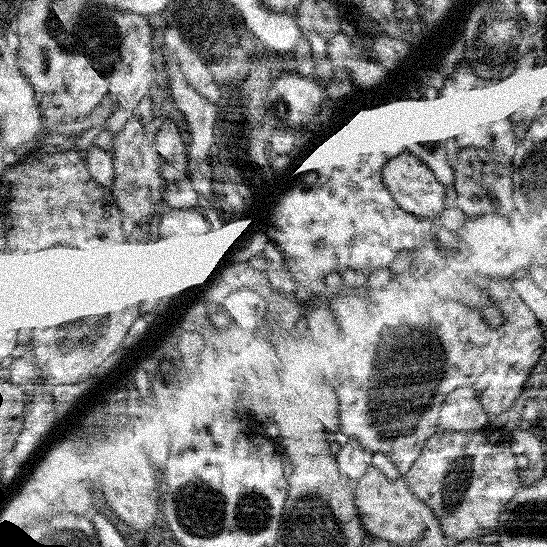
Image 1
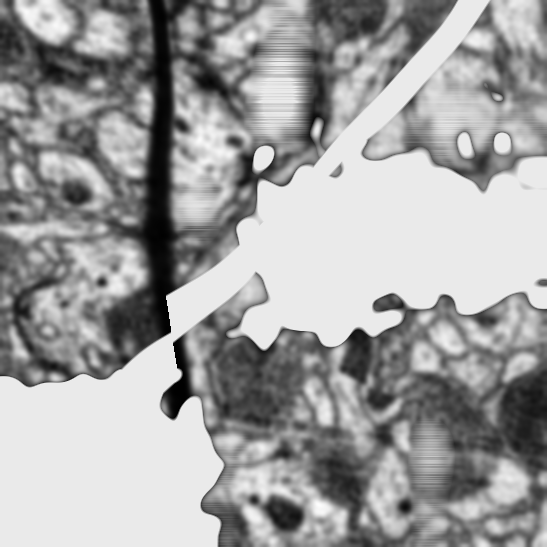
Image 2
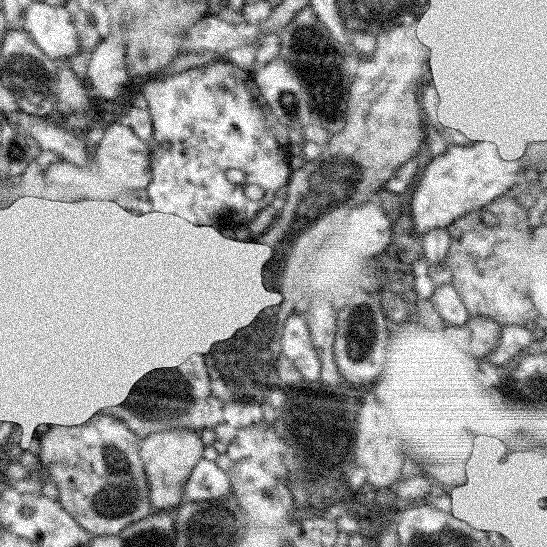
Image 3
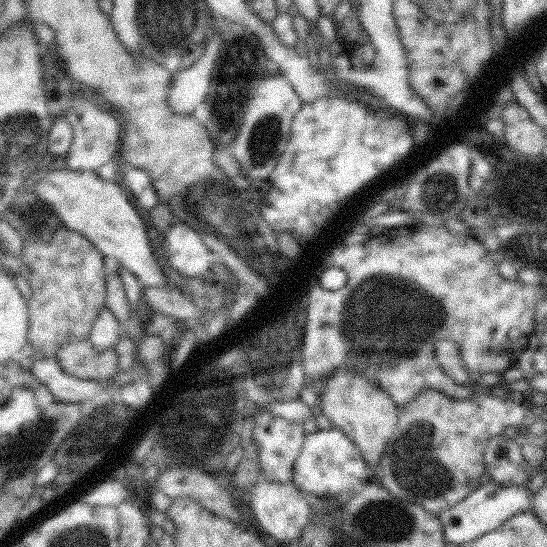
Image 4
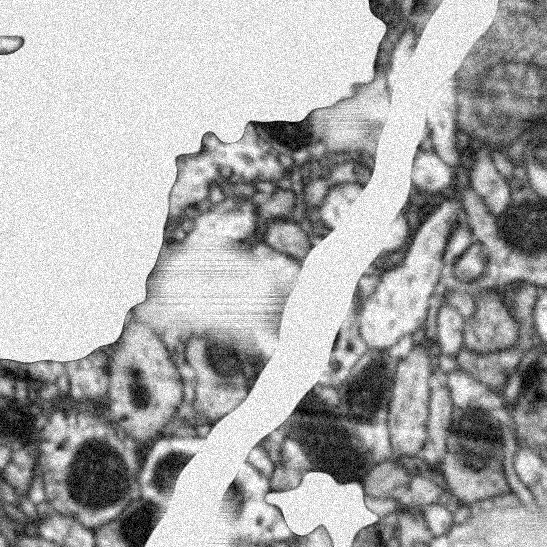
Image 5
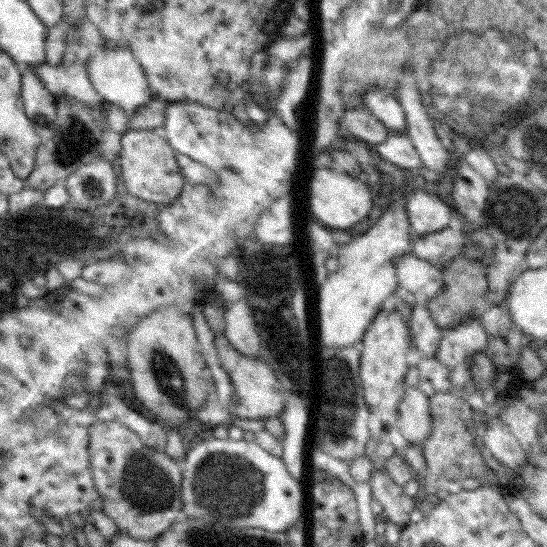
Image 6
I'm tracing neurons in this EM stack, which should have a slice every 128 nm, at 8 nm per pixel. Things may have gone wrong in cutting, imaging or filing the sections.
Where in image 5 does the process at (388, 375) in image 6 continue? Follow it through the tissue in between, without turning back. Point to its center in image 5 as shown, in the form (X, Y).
(412, 390)

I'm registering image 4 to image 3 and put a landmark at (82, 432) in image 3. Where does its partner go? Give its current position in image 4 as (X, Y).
(458, 404)

